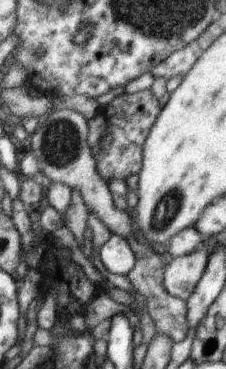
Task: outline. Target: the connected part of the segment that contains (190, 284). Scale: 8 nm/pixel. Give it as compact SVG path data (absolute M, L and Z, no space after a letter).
M196 248L186 256L172 258L164 268L162 284L166 292L186 302L196 290L196 284L204 274L206 262L208 262L208 252L204 248Z

